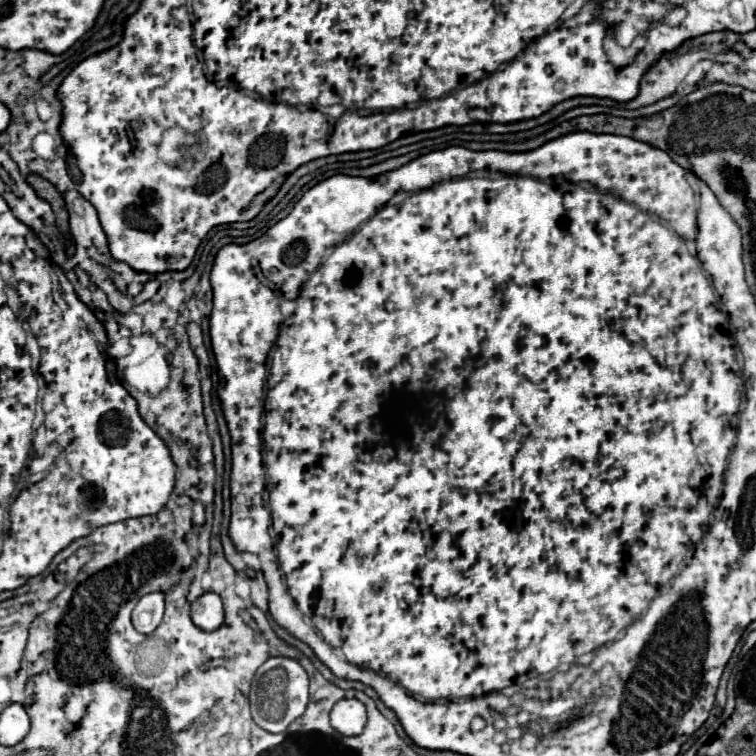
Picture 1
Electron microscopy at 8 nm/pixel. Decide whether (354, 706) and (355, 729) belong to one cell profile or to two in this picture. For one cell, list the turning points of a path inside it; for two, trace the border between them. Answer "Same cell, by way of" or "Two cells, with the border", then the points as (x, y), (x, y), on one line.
Same cell, by way of (354, 718)

